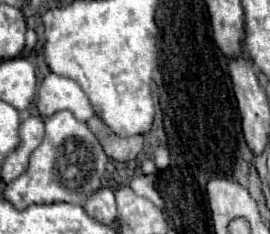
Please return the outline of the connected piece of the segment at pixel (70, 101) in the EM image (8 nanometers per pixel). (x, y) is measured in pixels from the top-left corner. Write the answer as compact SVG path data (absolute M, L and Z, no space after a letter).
M57 74L45 76L37 94L37 110L41 116L53 116L57 110L69 110L81 122L93 116L93 108L79 84Z

